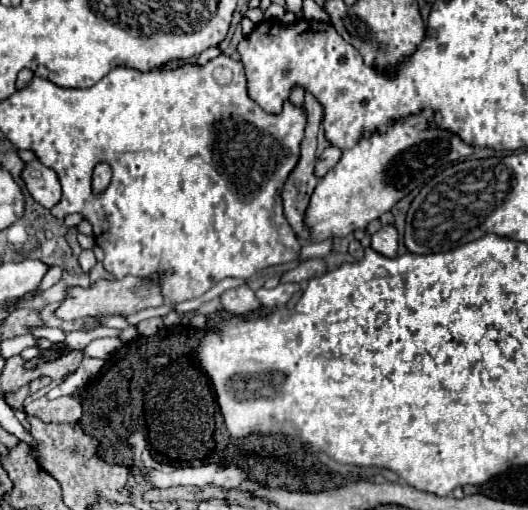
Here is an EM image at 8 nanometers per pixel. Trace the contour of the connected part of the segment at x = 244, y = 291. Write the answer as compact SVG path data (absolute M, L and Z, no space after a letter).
M241 285L237 289L229 289L219 299L221 299L223 309L227 313L231 313L231 315L245 315L245 313L257 311L261 307L249 285Z

